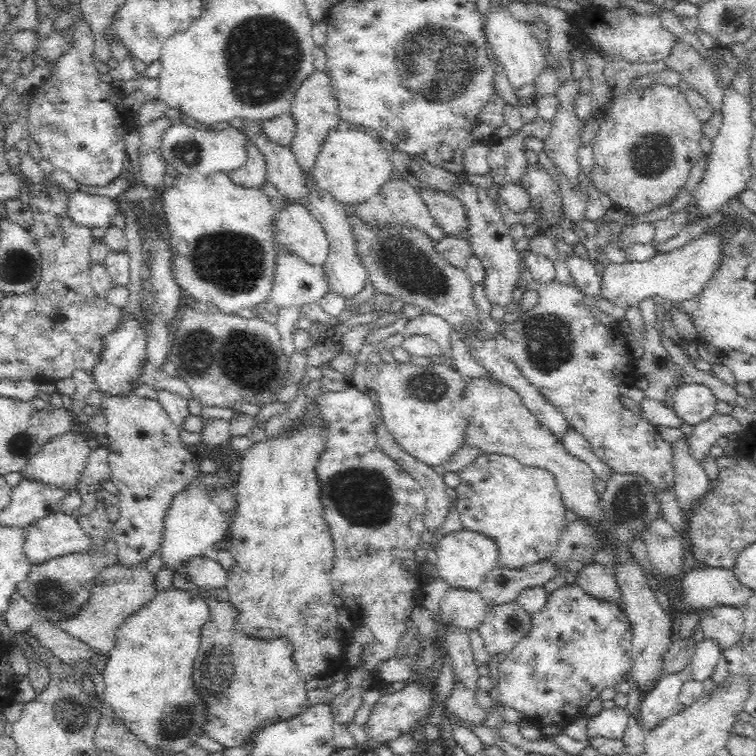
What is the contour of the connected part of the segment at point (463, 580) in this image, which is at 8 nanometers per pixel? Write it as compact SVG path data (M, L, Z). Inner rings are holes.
M462 529L459 532L446 534L437 542L435 551L437 554L435 568L438 576L446 581L451 588L476 591L487 572L498 567L498 545L496 545L496 541L492 537L488 537L487 534L480 532Z

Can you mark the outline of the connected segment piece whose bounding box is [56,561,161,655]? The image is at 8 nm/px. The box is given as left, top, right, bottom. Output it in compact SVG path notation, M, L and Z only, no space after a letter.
M140 561L135 565L118 562L108 565L96 576L92 596L90 596L88 604L84 606L84 610L76 618L66 620L66 622L58 622L56 625L62 627L72 637L86 643L97 653L107 655L115 643L120 624L160 594L161 590L158 590L156 582L158 582L156 574L146 568L145 561Z

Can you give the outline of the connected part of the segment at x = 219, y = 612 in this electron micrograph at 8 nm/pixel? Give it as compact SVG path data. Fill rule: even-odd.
M173 573L171 584L173 590L187 592L201 598L209 608L208 618L200 627L199 651L194 661L194 684L208 702L209 723L205 728L206 737L215 740L227 748L242 747L249 744L251 734L254 728L270 718L279 718L279 721L290 720L294 716L303 713L311 706L306 698L305 680L302 680L297 672L296 665L293 663L293 646L285 637L276 637L273 639L262 639L238 631L236 629L236 620L240 616L240 609L232 604L232 601L218 600L218 596L212 590L197 589L195 584L182 582L180 574Z

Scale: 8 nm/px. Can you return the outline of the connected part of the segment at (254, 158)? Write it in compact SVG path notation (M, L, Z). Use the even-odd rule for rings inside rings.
M249 141L246 144L246 164L240 166L238 170L229 172L228 175L232 177L232 181L237 185L242 185L246 188L260 188L262 184L267 182L268 173L266 173L266 159L256 148L253 143Z

